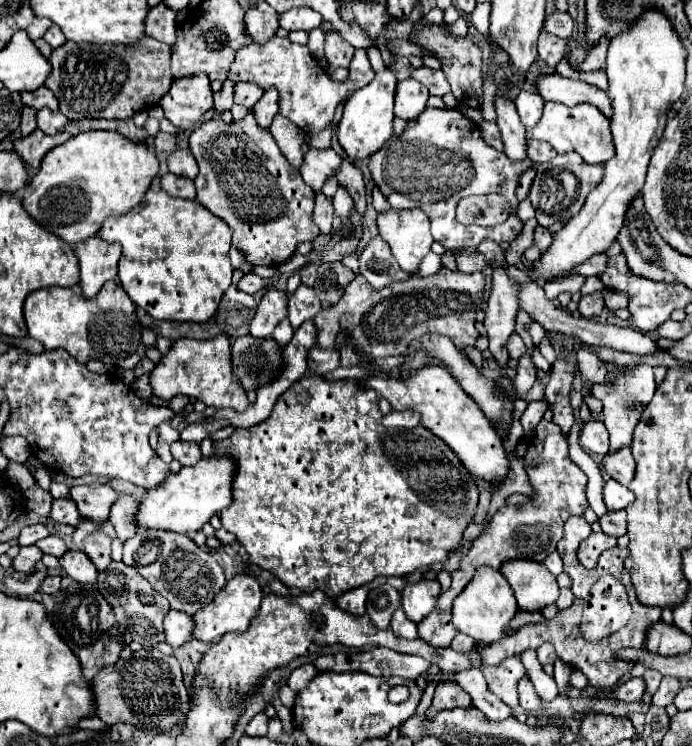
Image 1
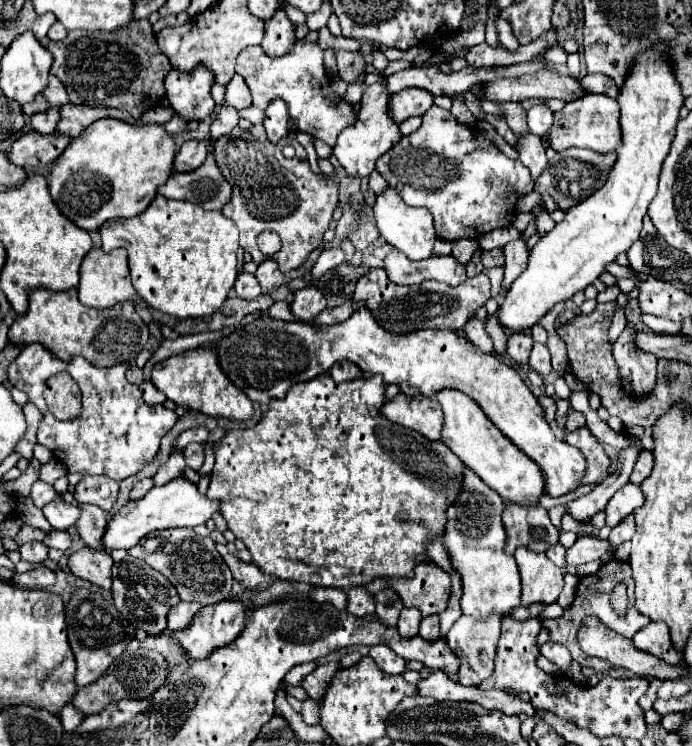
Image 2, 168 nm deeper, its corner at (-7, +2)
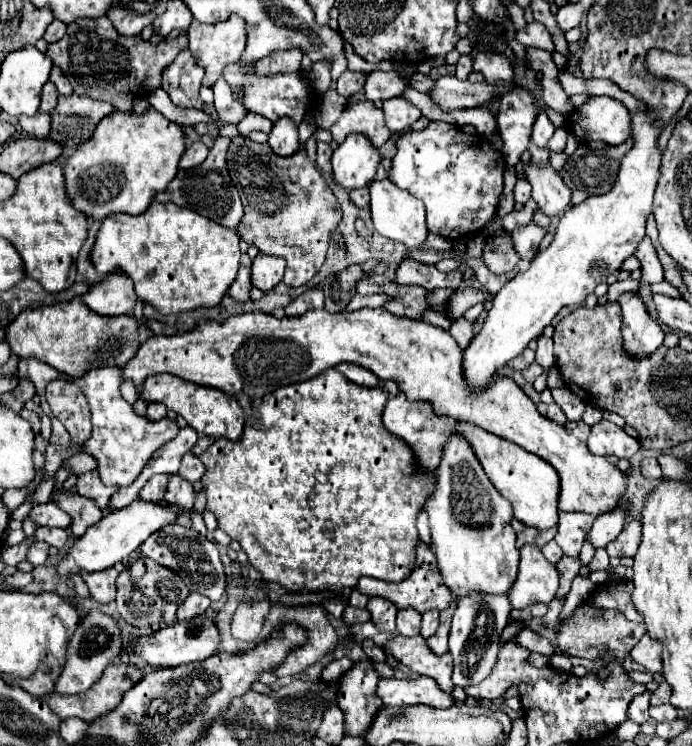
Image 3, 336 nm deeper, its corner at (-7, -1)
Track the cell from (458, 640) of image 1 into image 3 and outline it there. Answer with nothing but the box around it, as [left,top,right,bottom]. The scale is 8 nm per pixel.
[449,594,511,688]

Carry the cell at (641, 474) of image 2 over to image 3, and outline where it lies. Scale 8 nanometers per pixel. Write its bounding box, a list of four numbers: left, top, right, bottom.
[639,458,663,480]

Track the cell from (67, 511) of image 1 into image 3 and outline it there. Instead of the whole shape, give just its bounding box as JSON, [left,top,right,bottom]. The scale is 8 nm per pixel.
[29,502,71,530]

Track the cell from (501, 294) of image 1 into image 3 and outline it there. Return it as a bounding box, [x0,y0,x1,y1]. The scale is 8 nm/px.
[511,222,545,262]

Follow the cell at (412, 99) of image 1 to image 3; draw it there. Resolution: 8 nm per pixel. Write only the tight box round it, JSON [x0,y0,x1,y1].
[383,98,421,132]

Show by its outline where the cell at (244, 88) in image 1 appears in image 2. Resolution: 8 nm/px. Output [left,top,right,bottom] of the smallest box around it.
[223,75,251,111]

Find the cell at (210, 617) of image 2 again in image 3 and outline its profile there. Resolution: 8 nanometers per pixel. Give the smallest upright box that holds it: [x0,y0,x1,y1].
[135,616,221,668]

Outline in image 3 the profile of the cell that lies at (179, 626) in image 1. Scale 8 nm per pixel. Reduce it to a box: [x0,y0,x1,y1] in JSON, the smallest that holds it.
[177,594,211,622]

